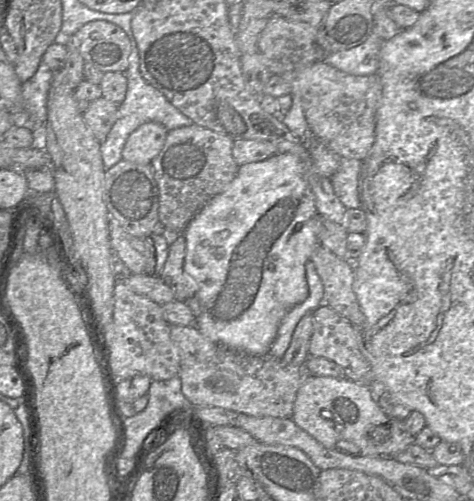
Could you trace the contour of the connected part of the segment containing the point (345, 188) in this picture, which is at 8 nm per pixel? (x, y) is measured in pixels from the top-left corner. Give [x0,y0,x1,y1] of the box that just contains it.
[330,158,362,208]

